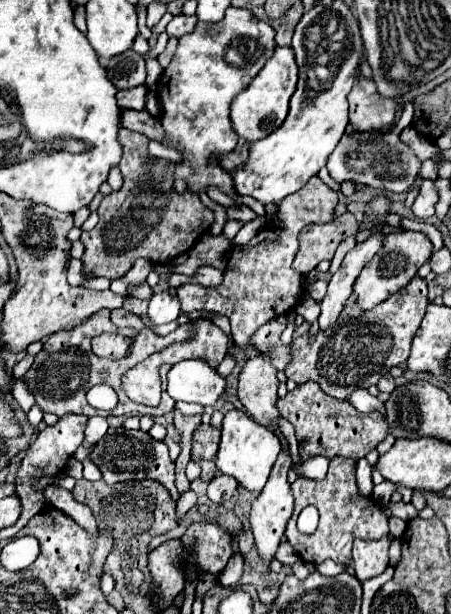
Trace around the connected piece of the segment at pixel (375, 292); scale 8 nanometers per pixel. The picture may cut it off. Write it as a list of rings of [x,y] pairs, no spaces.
[[[390,232],[382,238],[382,248],[376,252],[376,256],[368,262],[368,266],[362,270],[354,284],[354,294],[358,296],[358,304],[362,308],[374,308],[380,302],[384,302],[390,294],[404,288],[418,268],[426,264],[432,256],[432,242],[424,232]]]

